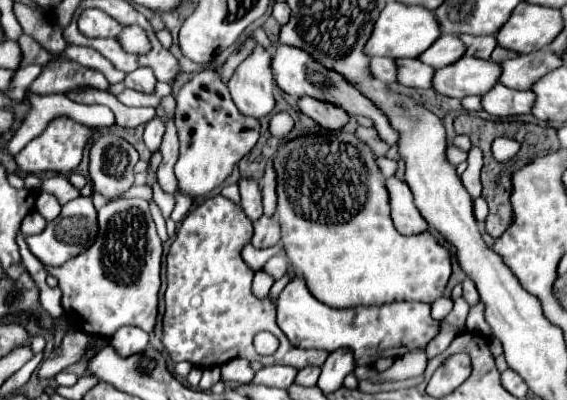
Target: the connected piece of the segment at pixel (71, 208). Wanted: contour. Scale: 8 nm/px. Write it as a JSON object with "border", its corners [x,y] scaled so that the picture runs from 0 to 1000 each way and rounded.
{"border":[[[136,493],[129,503],[122,503],[101,548],[86,553],[79,578],[69,588],[55,588],[48,593],[48,613],[55,623],[55,633],[76,658],[76,663],[90,663],[90,668],[108,668],[115,653],[129,648],[132,638],[146,633],[150,623],[157,623],[168,608],[175,563],[171,563],[171,528],[164,518],[160,493]]]}

